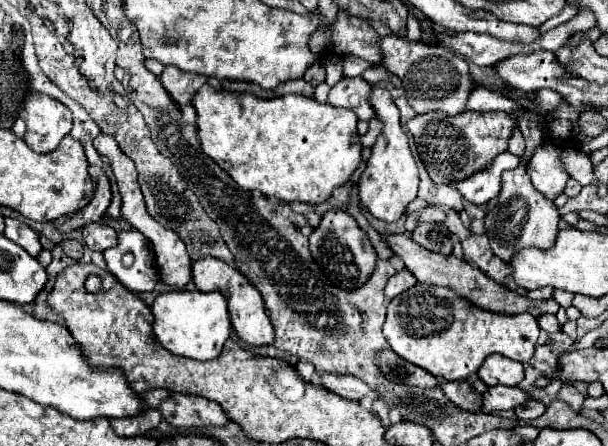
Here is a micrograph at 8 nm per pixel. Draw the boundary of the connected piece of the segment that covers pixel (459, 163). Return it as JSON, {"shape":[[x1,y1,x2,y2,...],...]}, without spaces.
{"shape":[[428,112,410,118,406,128,414,136,418,154,430,178,436,184,450,184,488,168,498,154,506,152,516,122,506,112,462,112,456,116]]}

